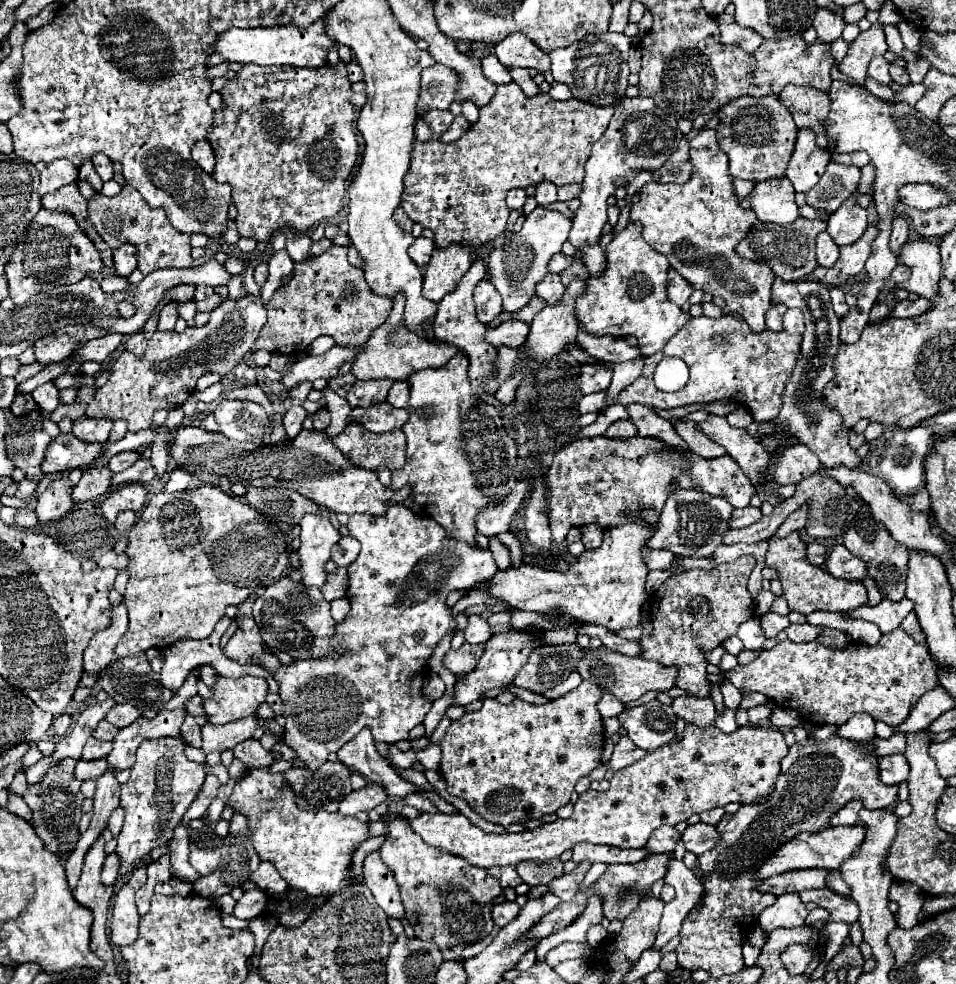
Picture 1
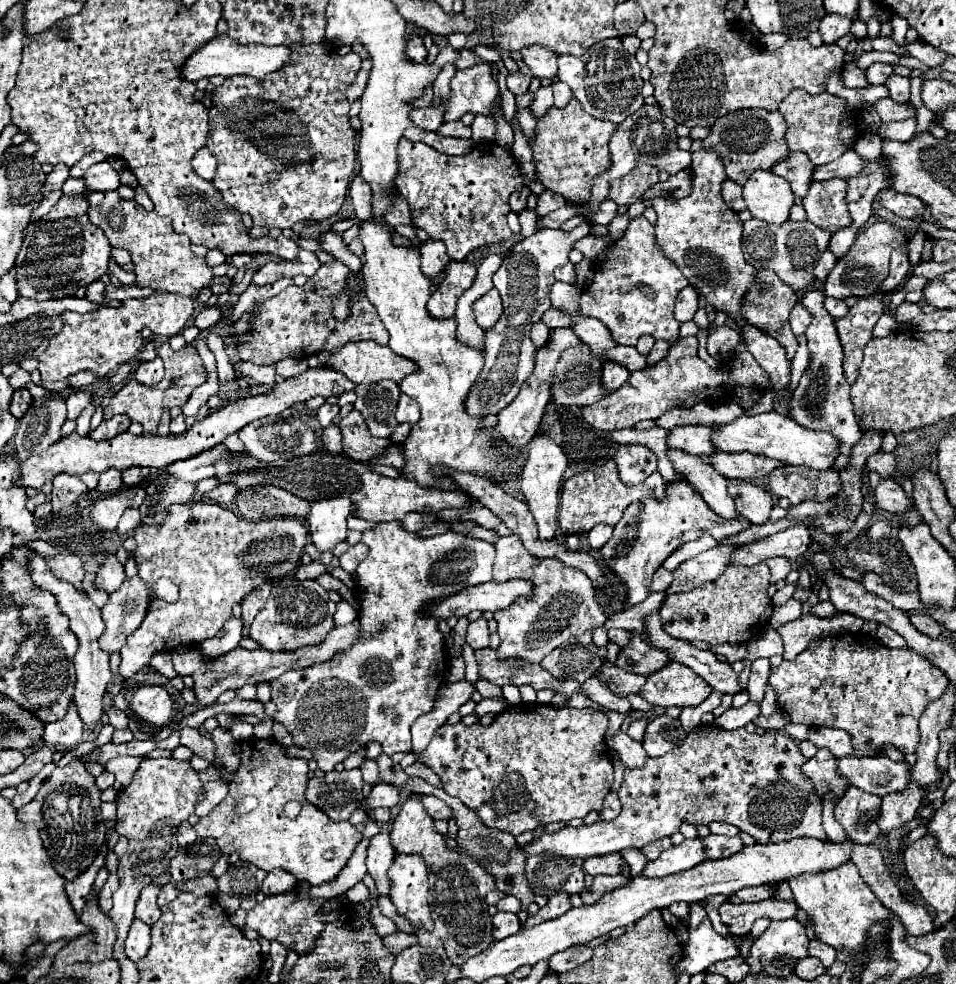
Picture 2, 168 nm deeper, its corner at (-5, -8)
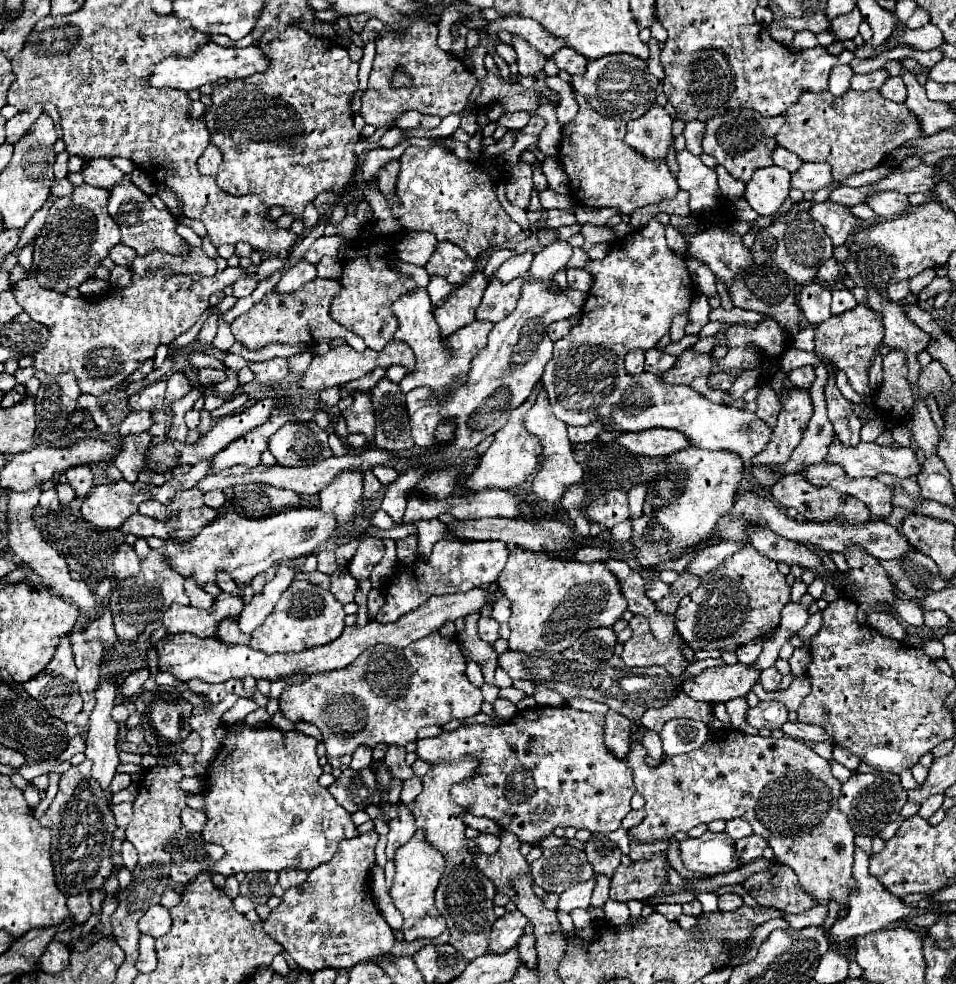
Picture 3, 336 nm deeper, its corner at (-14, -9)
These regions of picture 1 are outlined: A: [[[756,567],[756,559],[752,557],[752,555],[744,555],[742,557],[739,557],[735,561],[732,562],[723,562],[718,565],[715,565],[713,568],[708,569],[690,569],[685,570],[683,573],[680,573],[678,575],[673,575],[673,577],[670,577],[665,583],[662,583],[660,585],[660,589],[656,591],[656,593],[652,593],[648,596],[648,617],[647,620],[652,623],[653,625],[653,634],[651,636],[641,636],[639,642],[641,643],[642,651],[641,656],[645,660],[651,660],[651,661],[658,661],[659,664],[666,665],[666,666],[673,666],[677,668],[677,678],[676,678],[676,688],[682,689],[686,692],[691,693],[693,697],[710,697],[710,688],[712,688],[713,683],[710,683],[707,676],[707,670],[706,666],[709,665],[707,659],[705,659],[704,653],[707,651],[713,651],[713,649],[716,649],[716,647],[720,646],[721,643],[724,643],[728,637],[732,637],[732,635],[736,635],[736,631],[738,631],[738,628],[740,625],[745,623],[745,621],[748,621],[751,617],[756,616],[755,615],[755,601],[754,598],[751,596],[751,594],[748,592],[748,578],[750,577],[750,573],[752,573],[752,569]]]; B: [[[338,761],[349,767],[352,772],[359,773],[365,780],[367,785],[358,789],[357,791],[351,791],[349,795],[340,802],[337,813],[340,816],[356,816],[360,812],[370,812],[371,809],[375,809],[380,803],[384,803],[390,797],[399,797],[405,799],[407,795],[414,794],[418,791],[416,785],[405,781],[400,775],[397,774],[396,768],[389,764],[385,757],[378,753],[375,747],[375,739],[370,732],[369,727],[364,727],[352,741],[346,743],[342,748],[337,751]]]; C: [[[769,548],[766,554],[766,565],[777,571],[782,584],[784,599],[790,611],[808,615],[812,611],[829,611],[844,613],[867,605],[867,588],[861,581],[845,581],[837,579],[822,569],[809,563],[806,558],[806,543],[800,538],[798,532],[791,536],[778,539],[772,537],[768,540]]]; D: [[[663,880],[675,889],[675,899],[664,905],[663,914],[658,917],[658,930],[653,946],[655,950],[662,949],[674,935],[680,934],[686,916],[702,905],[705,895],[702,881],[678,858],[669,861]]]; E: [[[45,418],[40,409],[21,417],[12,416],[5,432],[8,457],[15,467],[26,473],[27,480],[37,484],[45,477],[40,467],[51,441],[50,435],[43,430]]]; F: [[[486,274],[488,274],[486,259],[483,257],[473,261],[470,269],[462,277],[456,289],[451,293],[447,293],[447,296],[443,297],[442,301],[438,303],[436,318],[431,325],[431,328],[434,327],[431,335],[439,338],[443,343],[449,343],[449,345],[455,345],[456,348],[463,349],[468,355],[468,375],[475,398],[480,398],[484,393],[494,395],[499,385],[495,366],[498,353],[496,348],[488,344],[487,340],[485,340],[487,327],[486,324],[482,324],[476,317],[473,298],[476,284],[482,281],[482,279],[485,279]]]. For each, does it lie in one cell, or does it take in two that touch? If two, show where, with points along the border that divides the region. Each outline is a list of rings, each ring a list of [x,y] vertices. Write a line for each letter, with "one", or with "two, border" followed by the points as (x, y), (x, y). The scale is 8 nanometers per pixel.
A: one
B: two, border (367, 782), (379, 784), (390, 796)
C: one
D: one
E: one
F: one

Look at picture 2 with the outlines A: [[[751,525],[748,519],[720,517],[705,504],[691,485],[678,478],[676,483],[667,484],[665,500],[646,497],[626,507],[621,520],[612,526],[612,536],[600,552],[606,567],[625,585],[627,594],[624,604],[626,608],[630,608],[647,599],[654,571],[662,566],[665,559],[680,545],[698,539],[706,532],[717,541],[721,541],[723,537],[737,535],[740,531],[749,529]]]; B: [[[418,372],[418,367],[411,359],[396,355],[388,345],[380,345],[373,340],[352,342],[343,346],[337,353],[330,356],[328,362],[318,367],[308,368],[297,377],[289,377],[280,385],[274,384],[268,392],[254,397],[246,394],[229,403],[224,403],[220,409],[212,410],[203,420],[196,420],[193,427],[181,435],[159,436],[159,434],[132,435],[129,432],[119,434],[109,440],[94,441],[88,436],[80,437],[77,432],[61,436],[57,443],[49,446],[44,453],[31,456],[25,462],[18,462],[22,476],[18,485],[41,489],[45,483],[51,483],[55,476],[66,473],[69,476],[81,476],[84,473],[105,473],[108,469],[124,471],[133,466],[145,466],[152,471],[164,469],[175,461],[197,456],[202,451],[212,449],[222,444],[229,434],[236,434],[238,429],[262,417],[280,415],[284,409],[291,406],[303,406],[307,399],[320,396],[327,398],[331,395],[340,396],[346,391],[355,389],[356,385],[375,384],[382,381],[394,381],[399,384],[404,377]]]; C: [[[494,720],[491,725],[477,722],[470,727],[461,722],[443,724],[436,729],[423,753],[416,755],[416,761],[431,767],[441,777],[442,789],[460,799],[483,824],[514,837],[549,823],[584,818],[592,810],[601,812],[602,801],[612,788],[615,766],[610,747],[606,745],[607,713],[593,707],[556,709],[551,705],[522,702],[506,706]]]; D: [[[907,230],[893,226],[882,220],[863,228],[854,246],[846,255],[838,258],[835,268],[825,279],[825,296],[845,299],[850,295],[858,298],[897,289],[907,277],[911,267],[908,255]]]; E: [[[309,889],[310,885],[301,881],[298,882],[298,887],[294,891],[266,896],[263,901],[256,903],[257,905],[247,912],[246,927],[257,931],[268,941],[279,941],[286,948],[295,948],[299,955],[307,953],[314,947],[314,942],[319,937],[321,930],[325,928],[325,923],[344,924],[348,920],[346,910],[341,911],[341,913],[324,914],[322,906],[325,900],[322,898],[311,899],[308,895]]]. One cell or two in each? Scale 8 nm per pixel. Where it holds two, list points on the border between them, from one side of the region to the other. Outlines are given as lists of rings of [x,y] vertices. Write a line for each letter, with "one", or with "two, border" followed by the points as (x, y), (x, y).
A: one
B: two, border (325, 365), (342, 372), (355, 385)
C: one
D: two, border (907, 252), (900, 245), (892, 249), (888, 272), (880, 283), (881, 290)
E: one

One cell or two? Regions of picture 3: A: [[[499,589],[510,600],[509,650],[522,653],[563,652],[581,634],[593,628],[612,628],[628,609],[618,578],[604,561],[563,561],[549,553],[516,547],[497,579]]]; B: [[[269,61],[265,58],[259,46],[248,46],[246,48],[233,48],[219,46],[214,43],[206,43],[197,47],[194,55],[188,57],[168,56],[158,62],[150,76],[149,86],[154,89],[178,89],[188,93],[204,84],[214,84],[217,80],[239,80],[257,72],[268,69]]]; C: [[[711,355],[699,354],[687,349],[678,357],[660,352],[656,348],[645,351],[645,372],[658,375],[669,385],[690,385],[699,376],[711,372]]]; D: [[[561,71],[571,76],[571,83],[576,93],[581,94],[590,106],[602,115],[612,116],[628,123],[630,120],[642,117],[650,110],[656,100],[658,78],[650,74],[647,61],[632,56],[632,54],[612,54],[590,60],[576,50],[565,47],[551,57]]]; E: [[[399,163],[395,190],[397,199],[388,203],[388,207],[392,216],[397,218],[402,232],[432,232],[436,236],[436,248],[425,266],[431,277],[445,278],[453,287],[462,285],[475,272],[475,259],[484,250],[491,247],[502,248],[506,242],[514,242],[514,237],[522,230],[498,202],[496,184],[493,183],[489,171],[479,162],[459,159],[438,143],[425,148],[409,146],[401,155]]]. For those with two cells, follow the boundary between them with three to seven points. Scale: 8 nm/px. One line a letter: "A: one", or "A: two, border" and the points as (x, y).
A: one
B: one
C: two, border (677, 357), (676, 363), (668, 371), (658, 375)
D: two, border (591, 60), (581, 75), (574, 74), (571, 77)
E: two, border (437, 243), (444, 240), (454, 243), (474, 259)

